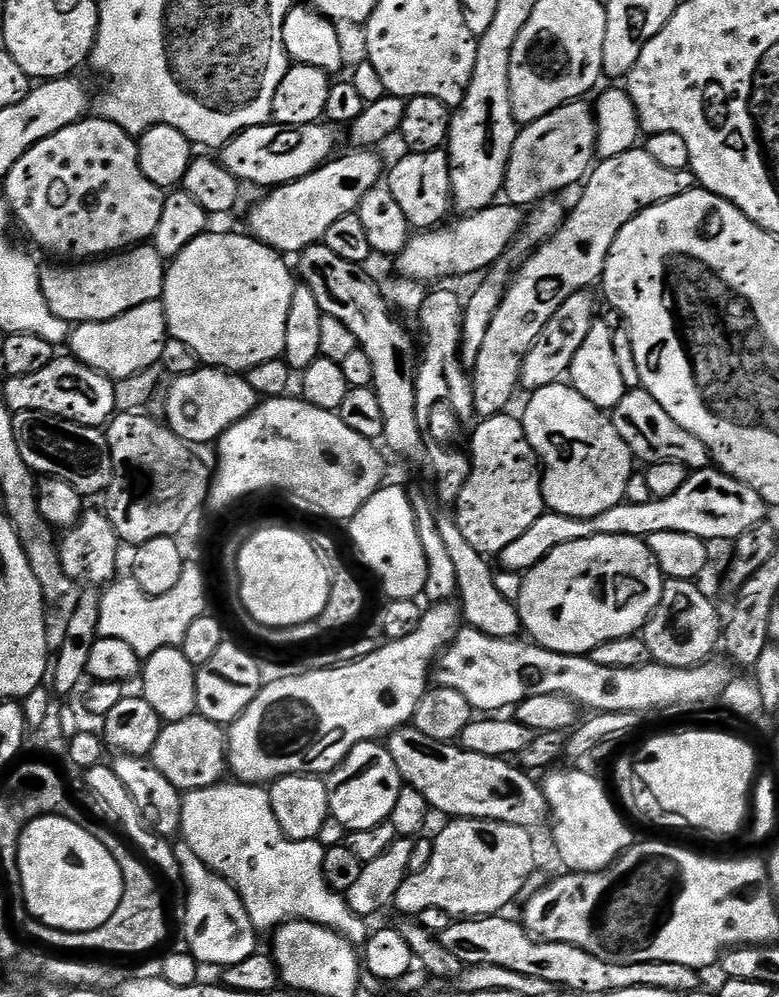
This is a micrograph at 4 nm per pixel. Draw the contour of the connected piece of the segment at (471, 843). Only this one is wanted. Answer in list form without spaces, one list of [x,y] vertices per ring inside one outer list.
[[[452,818],[448,825],[432,840],[430,862],[420,872],[409,874],[398,894],[395,911],[405,912],[405,917],[416,918],[422,910],[442,910],[453,918],[475,918],[494,916],[505,911],[504,907],[519,894],[528,880],[528,875],[536,868],[536,844],[532,832],[522,826],[510,826],[497,820],[461,820]]]

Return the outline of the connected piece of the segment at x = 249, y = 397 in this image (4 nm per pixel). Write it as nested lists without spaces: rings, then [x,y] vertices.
[[[200,366],[194,374],[177,376],[169,383],[164,416],[168,429],[178,434],[178,438],[182,438],[185,444],[215,445],[224,432],[249,416],[256,409],[257,403],[256,392],[243,375],[226,372],[223,368]]]

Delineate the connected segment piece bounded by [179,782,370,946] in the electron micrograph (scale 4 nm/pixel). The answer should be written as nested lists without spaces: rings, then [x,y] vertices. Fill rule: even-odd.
[[[221,782],[209,788],[199,788],[193,792],[184,792],[182,802],[182,822],[179,835],[183,843],[198,854],[198,858],[207,868],[217,872],[222,879],[231,884],[232,889],[242,898],[246,914],[250,914],[257,929],[269,930],[287,924],[290,920],[309,920],[327,928],[335,928],[344,939],[354,946],[363,945],[370,935],[365,917],[355,916],[348,909],[347,899],[336,892],[324,880],[324,850],[320,841],[291,840],[278,826],[274,818],[274,806],[270,806],[268,788],[259,784],[243,782]]]

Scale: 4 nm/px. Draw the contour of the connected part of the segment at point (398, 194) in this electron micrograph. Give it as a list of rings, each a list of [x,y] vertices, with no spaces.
[[[447,151],[439,152],[408,152],[397,162],[391,165],[390,171],[386,176],[386,187],[390,190],[390,194],[394,194],[394,198],[398,202],[398,206],[402,206],[402,214],[406,214],[409,225],[416,230],[431,230],[437,226],[443,225],[444,220],[448,216],[448,211],[453,211],[452,202],[452,183],[450,182],[450,162],[448,161]]]

